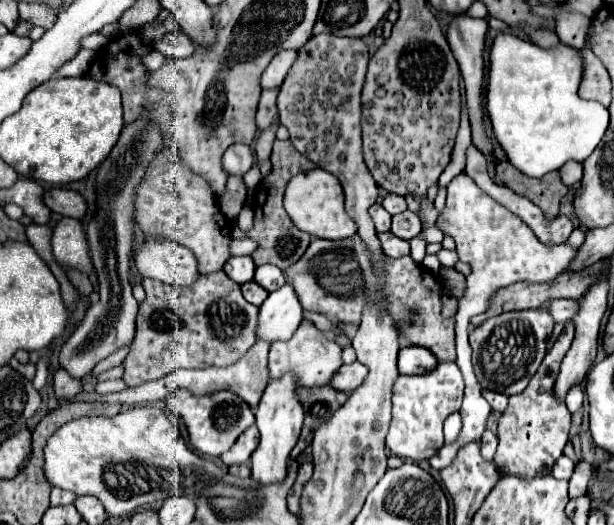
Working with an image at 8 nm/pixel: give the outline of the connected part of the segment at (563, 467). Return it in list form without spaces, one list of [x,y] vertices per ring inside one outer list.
[[[560,456],[556,460],[556,466],[552,468],[552,476],[558,480],[570,480],[574,474],[574,468],[576,468],[576,464],[568,456]]]

